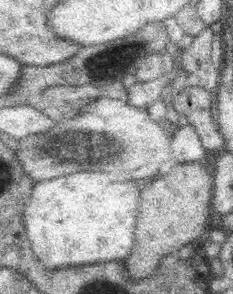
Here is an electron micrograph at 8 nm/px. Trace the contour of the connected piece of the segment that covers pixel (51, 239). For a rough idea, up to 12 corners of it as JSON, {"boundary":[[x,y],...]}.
{"boundary":[[137,181],[37,182],[31,257],[50,270],[124,260]]}

